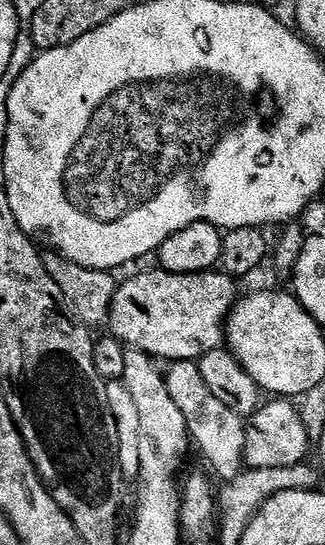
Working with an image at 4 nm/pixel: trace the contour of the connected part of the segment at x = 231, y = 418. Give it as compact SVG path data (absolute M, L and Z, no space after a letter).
M177 361L171 366L172 370L167 370L168 390L170 397L174 399L174 403L178 403L182 416L186 419L186 427L188 428L188 436L200 448L205 459L212 464L211 472L223 479L231 479L245 468L244 448L246 447L246 435L248 427L245 418L240 417L234 411L230 411L230 407L226 407L226 403L222 403L222 399L218 399L214 395L214 391L210 391L210 387L206 387L206 379L202 379L202 371L196 361Z

